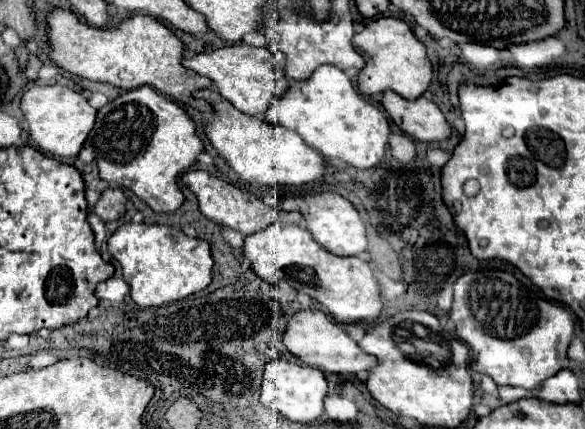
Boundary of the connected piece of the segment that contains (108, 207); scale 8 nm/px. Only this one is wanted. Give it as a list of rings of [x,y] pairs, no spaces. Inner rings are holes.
[[[108,188],[108,190],[104,190],[92,212],[102,222],[120,220],[124,216],[124,212],[126,212],[126,194],[120,188],[114,188],[114,190]]]

